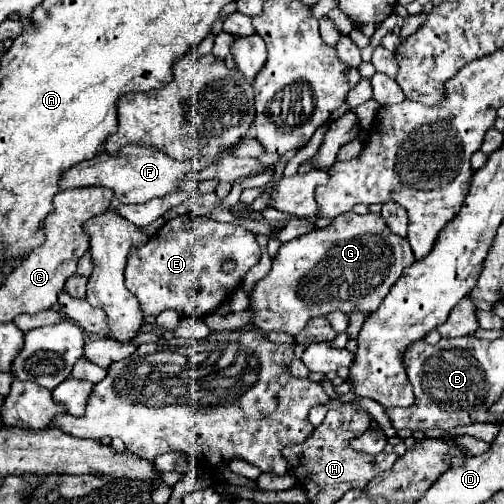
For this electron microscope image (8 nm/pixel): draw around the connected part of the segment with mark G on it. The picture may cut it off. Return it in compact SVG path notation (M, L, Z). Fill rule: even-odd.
M353 211L343 213L335 217L329 227L313 229L281 245L277 257L273 259L271 273L261 281L257 281L257 285L251 291L249 305L255 313L253 325L263 329L263 333L285 331L289 335L297 335L309 319L327 315L329 311L341 311L341 313L363 311L369 315L379 307L379 303L385 299L389 289L397 283L403 269L411 267L413 263L415 257L407 239L395 233L389 235L387 223L383 221L381 215L373 215L373 213L357 215Z

